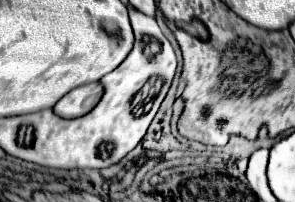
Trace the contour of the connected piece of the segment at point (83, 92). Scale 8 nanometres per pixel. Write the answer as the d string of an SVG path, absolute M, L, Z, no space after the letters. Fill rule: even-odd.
M100 82L78 86L78 88L70 90L70 94L66 94L58 100L58 106L54 106L54 112L62 118L84 116L100 102L102 92L104 92L104 88Z

